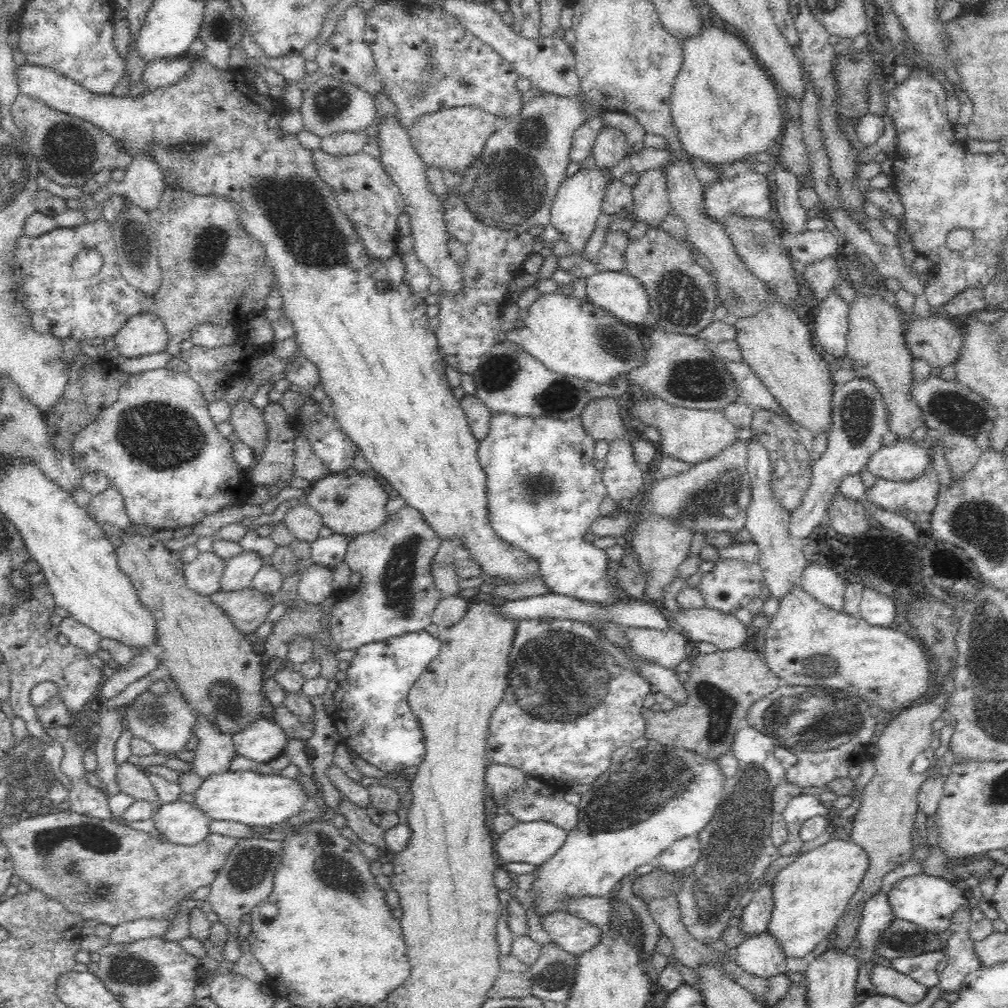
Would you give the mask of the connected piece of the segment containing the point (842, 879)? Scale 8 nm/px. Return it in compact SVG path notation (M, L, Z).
M831 838L827 843L798 855L775 876L772 880L774 908L767 930L778 940L778 946L787 958L808 958L833 932L858 890L868 870L868 862L868 853L854 841Z

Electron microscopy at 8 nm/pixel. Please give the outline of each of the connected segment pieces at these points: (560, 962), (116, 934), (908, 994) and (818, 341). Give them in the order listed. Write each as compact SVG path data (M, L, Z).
M554 941L543 945L539 954L539 958L535 964L529 967L532 973L532 995L539 999L549 1000L550 1002L566 1003L570 990L574 986L574 978L578 974L577 958L560 948Z
M139 918L113 927L107 942L126 944L130 941L166 934L170 930L170 921L164 918Z
M877 965L872 969L871 982L876 987L877 994L893 996L910 1006L920 1004L928 992L927 986L886 966Z
M833 290L830 291L830 294L826 298L820 300L819 306L820 308L815 310L814 314L810 316L813 319L813 322L810 323L810 328L812 330L814 344L820 351L828 352L835 358L844 357L846 354L848 334L848 303L840 297L840 294Z

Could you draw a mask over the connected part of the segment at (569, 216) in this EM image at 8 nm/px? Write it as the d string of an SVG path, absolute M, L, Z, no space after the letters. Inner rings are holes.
M607 168L601 169L580 169L559 186L551 209L551 225L560 231L561 239L568 242L574 252L581 254L594 232L596 221L601 214L601 204L603 203L608 184L612 182L612 176Z

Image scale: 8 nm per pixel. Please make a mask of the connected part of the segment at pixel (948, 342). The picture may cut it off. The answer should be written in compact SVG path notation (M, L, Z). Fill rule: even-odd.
M944 316L916 317L903 336L914 358L924 360L931 367L955 366L964 347L963 334Z

